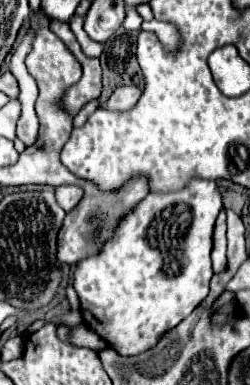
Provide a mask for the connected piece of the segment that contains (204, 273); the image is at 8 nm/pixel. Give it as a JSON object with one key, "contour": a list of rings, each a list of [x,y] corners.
{"contour":[[[190,180],[188,186],[180,192],[168,192],[168,194],[148,194],[144,200],[140,200],[128,214],[124,214],[114,230],[114,236],[108,238],[102,244],[102,250],[96,256],[88,256],[84,260],[80,260],[74,268],[74,290],[80,298],[80,312],[84,322],[88,324],[88,328],[92,328],[96,334],[100,334],[118,354],[122,356],[136,356],[142,354],[146,350],[150,350],[152,346],[156,346],[156,342],[160,340],[160,336],[164,332],[168,332],[170,328],[178,326],[206,296],[208,296],[208,284],[212,278],[212,264],[210,264],[210,250],[212,250],[212,228],[214,222],[218,218],[218,212],[222,210],[222,196],[218,192],[218,186],[214,180]]]}

